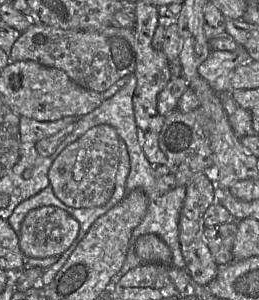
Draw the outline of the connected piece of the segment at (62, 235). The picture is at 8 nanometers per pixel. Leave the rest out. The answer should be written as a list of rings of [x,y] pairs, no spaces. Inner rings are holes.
[[[43,206],[24,218],[19,236],[26,258],[59,256],[76,240],[79,222],[64,208]]]

